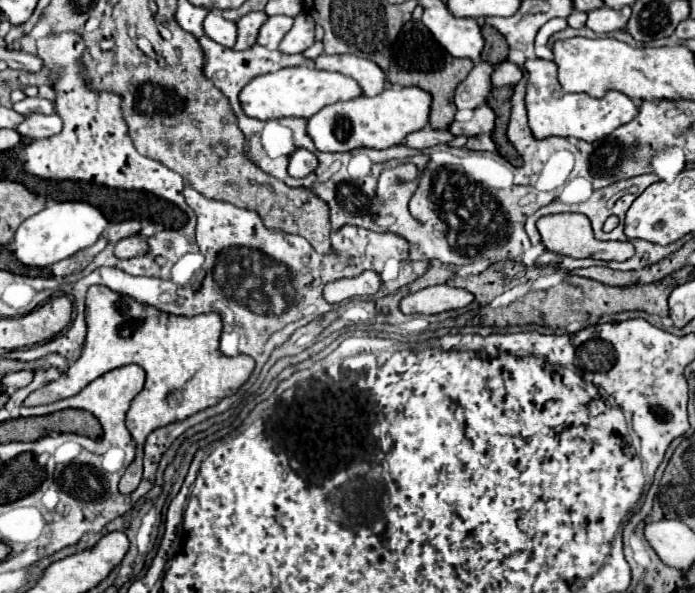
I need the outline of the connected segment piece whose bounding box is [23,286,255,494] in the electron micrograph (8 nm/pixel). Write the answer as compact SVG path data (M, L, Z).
M105 286L89 288L85 320L87 340L81 356L69 366L63 378L31 392L23 404L39 406L75 396L103 372L125 364L139 364L147 372L147 380L145 388L137 394L127 412L127 428L137 442L137 456L119 482L119 492L131 494L143 478L141 452L145 436L149 436L155 428L167 426L171 422L181 422L235 394L249 380L255 368L255 360L245 354L229 358L219 352L221 316L215 312L191 318L173 316L161 312L159 308L149 308L149 304L141 304L129 296L121 296Z

